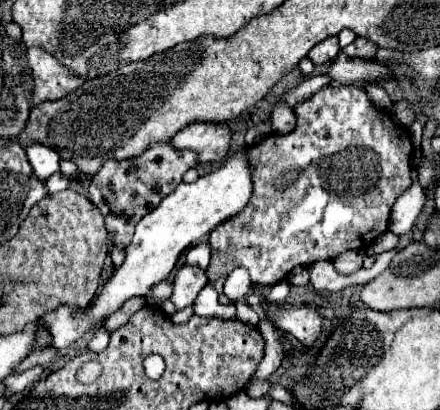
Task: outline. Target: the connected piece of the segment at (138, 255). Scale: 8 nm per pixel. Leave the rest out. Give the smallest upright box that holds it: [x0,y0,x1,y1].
[44,149,252,349]

